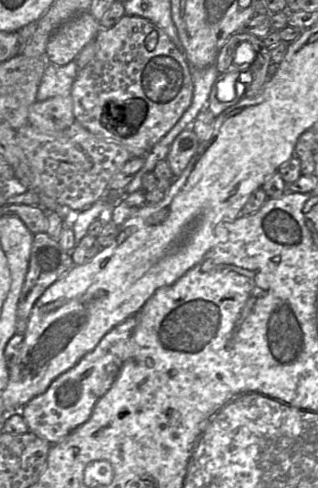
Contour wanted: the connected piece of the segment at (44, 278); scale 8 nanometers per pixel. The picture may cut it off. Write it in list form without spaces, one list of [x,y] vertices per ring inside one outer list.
[[[46,232],[33,235],[29,267],[18,302],[16,333],[25,334],[36,301],[73,265],[71,252],[64,250],[59,241]]]

